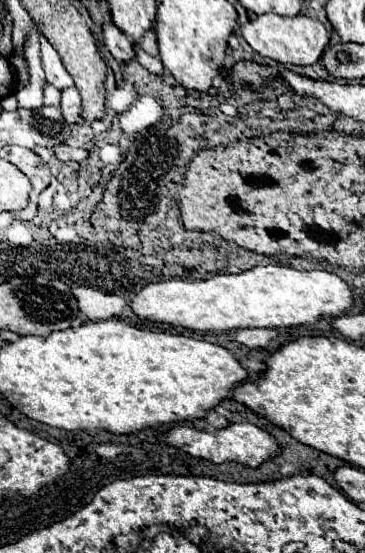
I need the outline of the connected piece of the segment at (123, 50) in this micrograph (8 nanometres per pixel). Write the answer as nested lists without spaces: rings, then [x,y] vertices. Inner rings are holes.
[[[103,23],[103,35],[105,35],[107,49],[119,63],[127,63],[135,57],[133,41],[125,37],[125,33],[121,33],[113,23]]]

